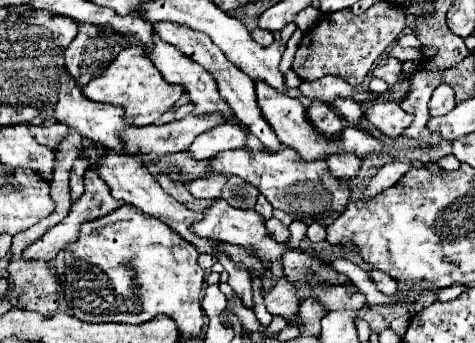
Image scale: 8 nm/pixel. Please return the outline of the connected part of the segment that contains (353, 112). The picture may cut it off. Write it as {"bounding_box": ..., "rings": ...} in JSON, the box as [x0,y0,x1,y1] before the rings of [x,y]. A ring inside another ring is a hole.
{"bounding_box":[332,98,363,125],"rings":[[[339,98],[332,103],[332,106],[337,109],[350,124],[356,123],[360,125],[363,112],[358,103],[351,99]]]}

